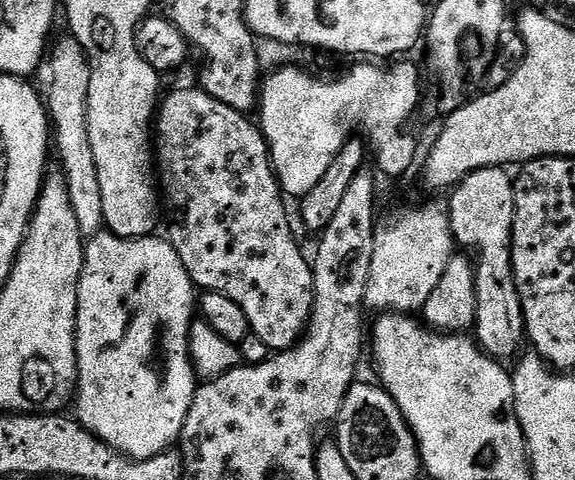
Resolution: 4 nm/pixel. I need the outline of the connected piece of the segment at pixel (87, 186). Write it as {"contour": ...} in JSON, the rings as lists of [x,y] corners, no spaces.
{"contour":[[[66,34],[43,59],[36,73],[36,88],[40,93],[52,125],[52,144],[58,147],[62,159],[61,175],[66,178],[66,193],[76,210],[83,237],[89,238],[103,231],[104,198],[100,198],[100,177],[96,175],[96,158],[92,158],[92,142],[88,142],[88,82],[90,59],[75,36]]]}

